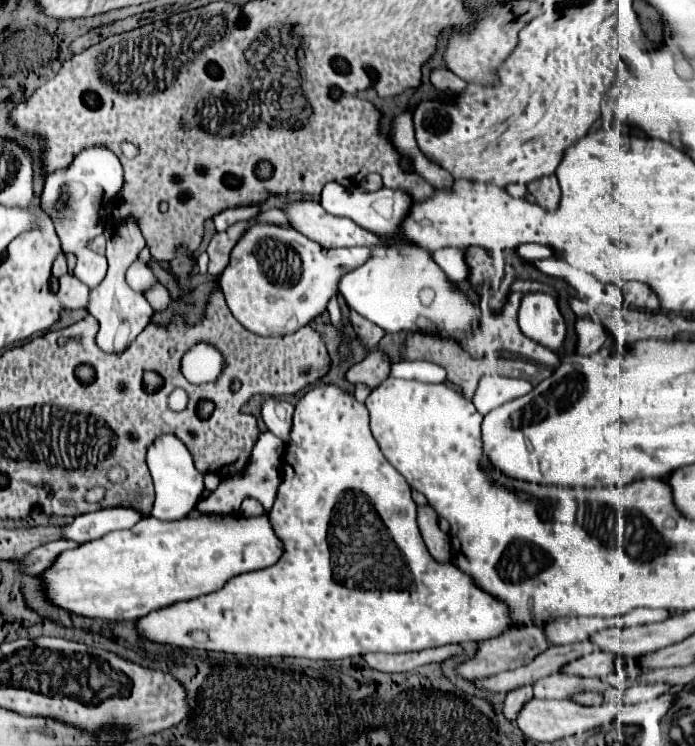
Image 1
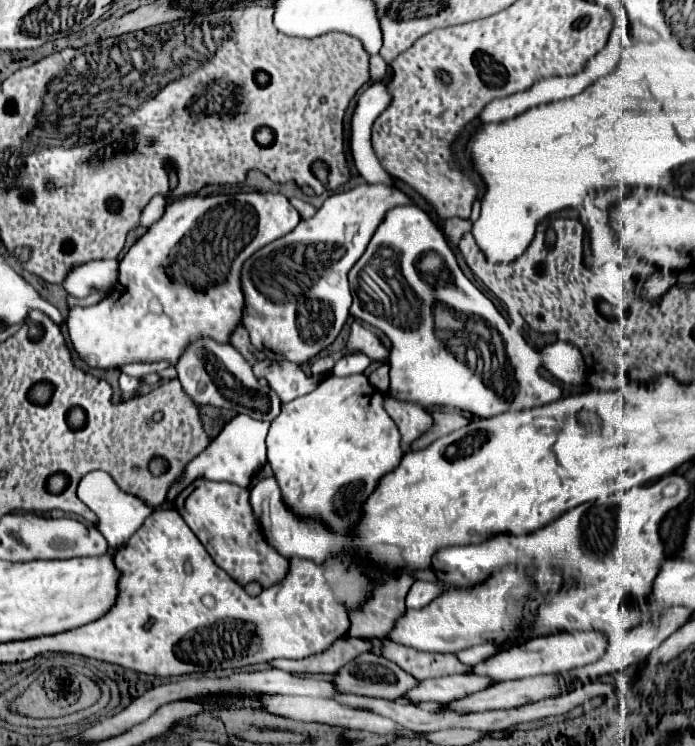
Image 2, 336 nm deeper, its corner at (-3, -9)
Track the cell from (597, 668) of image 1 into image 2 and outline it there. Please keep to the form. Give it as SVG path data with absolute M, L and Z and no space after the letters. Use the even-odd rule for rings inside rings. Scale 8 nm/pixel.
M466 672L466 674L424 680L414 690L410 690L406 696L412 702L424 702L424 700L454 702L458 698L466 698L470 694L486 690L486 686L492 686L492 684L494 684L494 680L490 680L490 678L482 678L478 674Z

